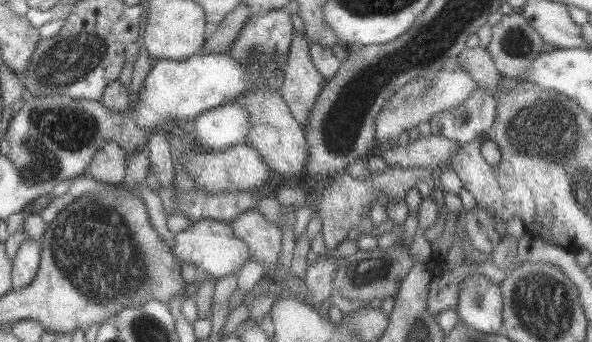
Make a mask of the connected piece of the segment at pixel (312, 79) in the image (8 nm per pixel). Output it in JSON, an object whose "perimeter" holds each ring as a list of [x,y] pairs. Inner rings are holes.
{"perimeter":[[[293,29],[282,79],[277,87],[284,104],[301,127],[308,120],[308,111],[325,82],[311,62],[308,43],[301,32]]]}

